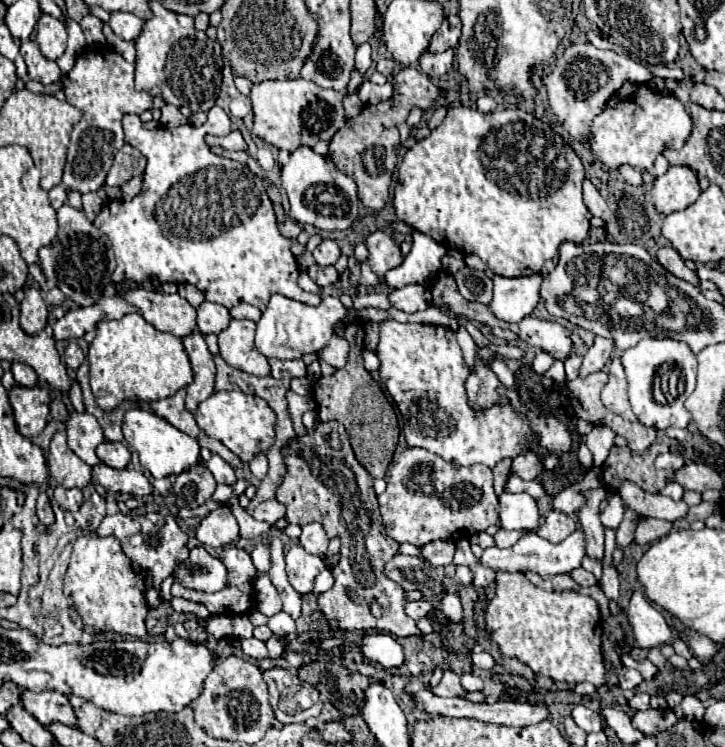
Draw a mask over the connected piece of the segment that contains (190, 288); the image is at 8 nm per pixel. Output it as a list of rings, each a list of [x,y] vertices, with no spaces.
[[[188,283],[178,285],[178,295],[184,297],[186,301],[190,301],[192,307],[198,307],[198,305],[204,301],[204,295],[202,295],[194,285],[188,285]]]

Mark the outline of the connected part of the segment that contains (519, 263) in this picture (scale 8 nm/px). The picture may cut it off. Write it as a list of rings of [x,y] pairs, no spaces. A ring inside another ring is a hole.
[[[450,107],[444,121],[436,129],[432,129],[432,133],[426,139],[416,141],[406,151],[406,155],[398,167],[398,183],[394,187],[394,209],[396,209],[398,221],[406,223],[414,231],[420,231],[420,233],[432,237],[442,247],[456,249],[462,255],[470,255],[470,253],[478,255],[480,259],[488,261],[488,267],[496,275],[522,277],[522,275],[538,273],[542,269],[544,261],[556,259],[560,243],[572,241],[576,245],[582,245],[588,239],[590,221],[588,221],[588,209],[582,201],[582,179],[584,179],[584,167],[582,167],[582,161],[578,159],[578,155],[574,153],[574,149],[556,131],[552,131],[550,125],[542,123],[532,113],[526,113],[522,109],[504,109],[504,111],[482,113],[472,107]]]

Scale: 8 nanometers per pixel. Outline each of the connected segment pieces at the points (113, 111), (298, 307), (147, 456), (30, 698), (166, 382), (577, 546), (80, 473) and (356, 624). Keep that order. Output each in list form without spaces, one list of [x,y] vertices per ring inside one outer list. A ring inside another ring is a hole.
[[[112,47],[86,49],[72,71],[64,77],[66,101],[82,111],[82,119],[74,125],[68,147],[68,161],[64,167],[64,187],[80,193],[98,191],[104,185],[106,173],[112,165],[114,153],[126,143],[122,133],[122,117],[126,113],[144,113],[152,109],[152,95],[148,91],[136,91],[134,87],[134,65],[124,61]]]
[[[272,295],[256,327],[256,347],[266,357],[276,359],[300,359],[306,353],[318,353],[334,335],[334,325],[340,323],[346,315],[348,309],[340,303],[338,297],[322,297],[318,307],[308,307],[284,295]]]
[[[128,409],[124,413],[124,423],[122,423],[122,433],[128,445],[138,451],[140,463],[144,469],[152,473],[152,477],[168,477],[172,473],[182,473],[190,469],[194,463],[200,461],[200,445],[196,439],[190,435],[178,431],[174,425],[170,425],[166,419],[158,417],[152,411],[144,409]]]
[[[24,689],[20,695],[20,701],[24,705],[24,709],[36,717],[42,725],[52,723],[52,721],[60,721],[64,725],[76,727],[76,715],[72,705],[68,703],[64,693],[46,689],[46,691],[28,691]]]
[[[140,313],[124,315],[118,321],[98,323],[98,331],[88,351],[90,385],[96,403],[110,411],[120,401],[138,397],[142,401],[158,401],[174,395],[178,389],[194,381],[190,359],[182,339],[172,333],[162,333],[144,321]]]
[[[534,531],[528,533],[526,537],[522,537],[516,545],[508,547],[508,549],[484,549],[482,553],[482,563],[488,565],[494,571],[534,571],[538,575],[554,575],[554,573],[568,573],[576,567],[580,567],[582,557],[584,557],[584,535],[582,531],[574,531],[570,537],[566,537],[562,543],[550,543],[542,537],[538,537]]]
[[[58,431],[52,437],[46,459],[48,459],[50,477],[66,489],[70,489],[70,487],[82,489],[92,479],[92,467],[82,463],[82,459],[78,459],[78,455],[74,455],[74,451],[70,451],[70,447],[66,443],[66,431]]]
[[[335,421],[319,422],[314,431],[308,431],[302,437],[296,437],[292,443],[282,447],[282,459],[286,465],[286,475],[276,489],[276,499],[286,505],[284,519],[288,523],[306,525],[310,521],[318,521],[326,527],[328,535],[340,535],[340,563],[332,569],[334,587],[322,595],[318,595],[318,607],[326,617],[338,619],[340,629],[362,629],[362,631],[386,631],[396,637],[410,637],[418,635],[416,623],[406,615],[406,593],[398,587],[396,581],[388,579],[384,573],[384,565],[398,555],[400,545],[390,539],[384,531],[378,499],[372,489],[370,473],[356,461],[354,451],[350,445],[349,436],[344,426]],[[336,431],[344,443],[342,451],[332,451],[324,443],[324,435]],[[314,455],[314,465],[312,465]],[[346,587],[358,591],[360,603],[354,603],[346,595]],[[376,599],[386,607],[382,619],[370,615],[366,603]]]

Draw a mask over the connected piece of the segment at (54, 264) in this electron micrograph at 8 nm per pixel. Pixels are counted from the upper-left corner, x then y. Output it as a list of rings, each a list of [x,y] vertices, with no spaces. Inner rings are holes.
[[[74,207],[58,209],[58,239],[52,245],[42,247],[38,255],[48,285],[58,287],[68,299],[72,299],[80,307],[96,305],[102,299],[102,293],[116,269],[110,239],[98,227],[94,227],[92,221],[88,221],[82,209]]]

